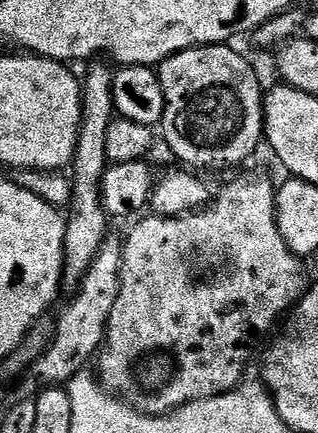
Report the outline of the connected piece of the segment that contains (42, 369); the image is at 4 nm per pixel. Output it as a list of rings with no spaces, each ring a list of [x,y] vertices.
[[[110,235],[105,238],[103,247],[99,247],[99,255],[91,263],[87,275],[72,294],[73,302],[57,319],[53,332],[53,342],[42,357],[33,362],[27,377],[37,387],[65,387],[76,373],[82,372],[89,360],[98,356],[105,344],[105,332],[111,319],[111,311],[115,307],[115,299],[119,299],[119,283],[123,267],[123,241],[120,236]]]

